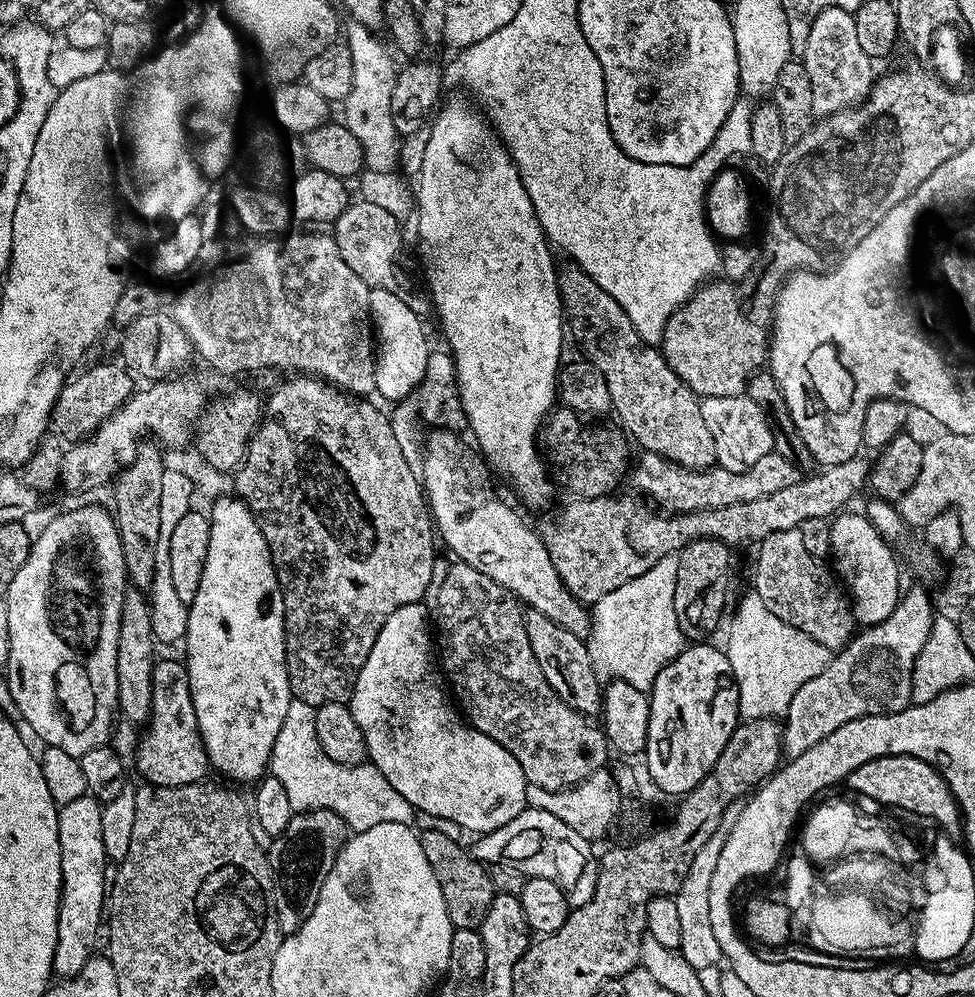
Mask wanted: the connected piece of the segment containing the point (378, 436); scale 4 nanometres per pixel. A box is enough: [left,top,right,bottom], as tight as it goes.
[234,374,437,706]

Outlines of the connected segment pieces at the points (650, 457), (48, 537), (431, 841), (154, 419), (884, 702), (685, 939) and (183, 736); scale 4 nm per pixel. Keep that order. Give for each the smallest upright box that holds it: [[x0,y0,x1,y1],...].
[[630,451,802,514],[6,504,129,757],[419,828,494,929],[60,374,217,492],[782,599,934,758],[674,803,740,970],[136,659,210,788]]

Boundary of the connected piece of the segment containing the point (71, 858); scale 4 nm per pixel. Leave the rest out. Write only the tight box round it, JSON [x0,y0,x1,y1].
[53,798,109,978]

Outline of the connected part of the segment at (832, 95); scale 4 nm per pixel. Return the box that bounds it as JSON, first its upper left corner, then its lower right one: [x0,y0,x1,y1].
[802,7,876,118]

